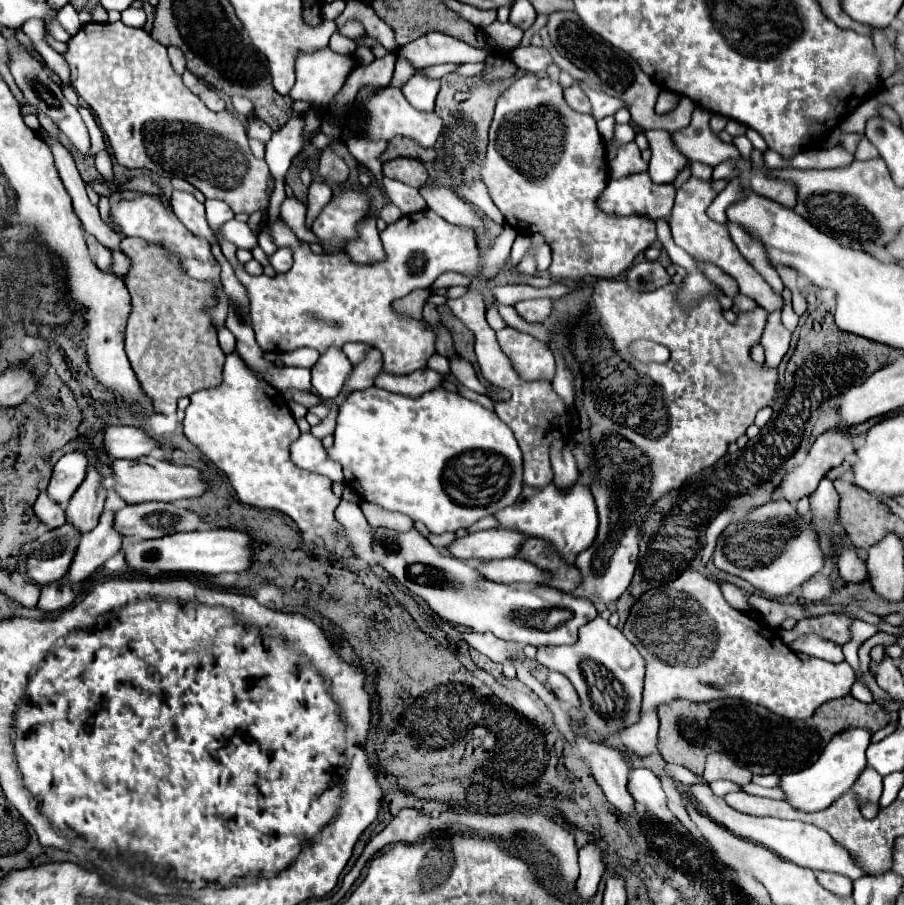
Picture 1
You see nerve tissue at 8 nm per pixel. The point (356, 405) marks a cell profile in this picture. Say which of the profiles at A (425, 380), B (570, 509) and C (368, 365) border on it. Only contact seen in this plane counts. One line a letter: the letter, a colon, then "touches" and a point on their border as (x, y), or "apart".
A: touches (405, 394)
B: touches (510, 503)
C: touches (361, 390)

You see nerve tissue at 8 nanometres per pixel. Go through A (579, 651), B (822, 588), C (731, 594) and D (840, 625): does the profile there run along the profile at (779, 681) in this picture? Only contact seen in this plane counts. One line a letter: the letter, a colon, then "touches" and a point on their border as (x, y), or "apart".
A: touches (643, 678)
B: apart
C: touches (729, 603)
D: touches (781, 639)

